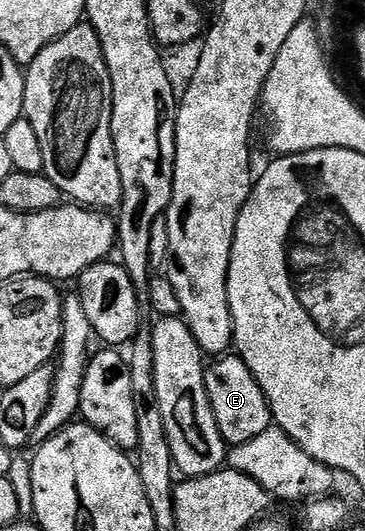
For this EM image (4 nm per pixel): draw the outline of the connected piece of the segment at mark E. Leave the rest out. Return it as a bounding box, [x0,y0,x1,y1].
[205,353,273,448]

